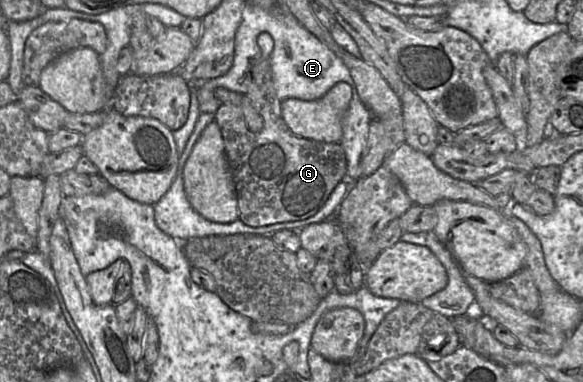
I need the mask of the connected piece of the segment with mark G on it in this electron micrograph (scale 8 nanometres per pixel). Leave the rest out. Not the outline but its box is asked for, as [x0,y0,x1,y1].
[215,33,347,227]

